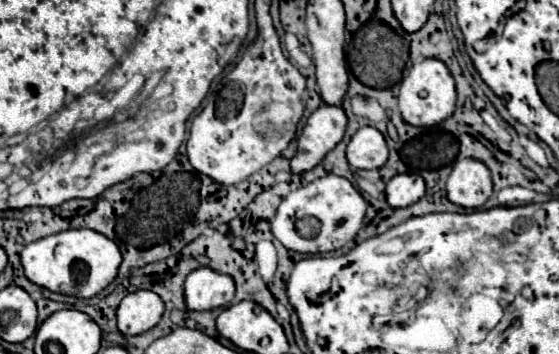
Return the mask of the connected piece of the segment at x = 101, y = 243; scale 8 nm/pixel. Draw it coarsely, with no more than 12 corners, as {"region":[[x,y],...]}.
{"region":[[92,229],[28,243],[28,281],[94,297],[114,281],[118,245]]}

